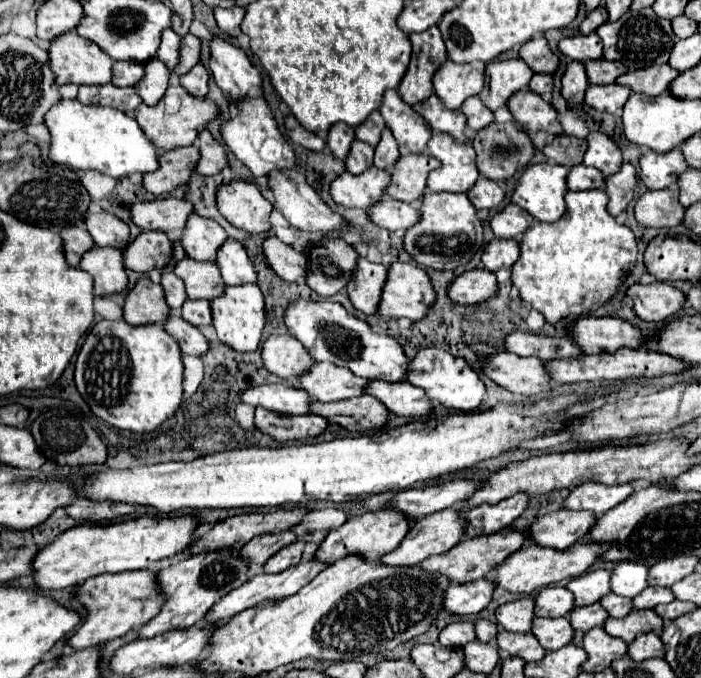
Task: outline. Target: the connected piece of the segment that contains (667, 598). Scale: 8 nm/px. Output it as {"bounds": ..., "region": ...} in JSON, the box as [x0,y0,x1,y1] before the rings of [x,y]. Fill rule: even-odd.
{"bounds":[633,586,675,608],"region":[[[649,586],[637,598],[633,598],[633,604],[635,604],[635,608],[655,608],[657,604],[665,604],[665,602],[673,602],[673,600],[675,600],[675,594],[671,592],[671,588]]]}

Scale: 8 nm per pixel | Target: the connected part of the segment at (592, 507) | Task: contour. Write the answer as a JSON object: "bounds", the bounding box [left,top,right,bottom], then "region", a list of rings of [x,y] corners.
{"bounds":[563,482,633,516],"region":[[[587,482],[585,486],[577,486],[571,490],[571,494],[565,498],[563,508],[565,510],[589,510],[595,516],[603,516],[607,510],[623,502],[627,496],[631,496],[633,486],[631,484],[619,484],[619,486],[601,486],[595,482]]]}

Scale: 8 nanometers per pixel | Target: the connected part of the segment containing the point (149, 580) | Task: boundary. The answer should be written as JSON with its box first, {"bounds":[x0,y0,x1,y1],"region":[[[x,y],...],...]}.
{"bounds":[67,570,163,650],"region":[[[133,570],[125,574],[103,574],[89,578],[75,588],[75,598],[81,602],[87,614],[79,630],[67,640],[67,646],[73,650],[99,646],[113,638],[125,636],[133,626],[147,624],[159,612],[163,602],[153,570]]]}

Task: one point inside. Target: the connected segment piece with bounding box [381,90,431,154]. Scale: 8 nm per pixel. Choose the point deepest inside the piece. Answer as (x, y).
(408, 127)

